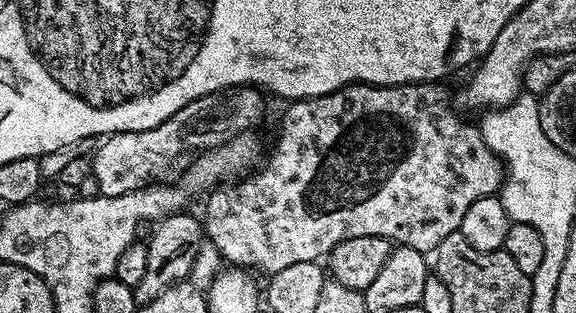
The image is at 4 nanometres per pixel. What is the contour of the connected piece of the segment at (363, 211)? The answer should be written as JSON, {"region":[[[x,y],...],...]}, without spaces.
{"region":[[[438,82],[424,84],[350,84],[332,94],[315,96],[313,100],[295,100],[287,103],[278,137],[270,148],[270,157],[253,174],[246,174],[237,181],[235,188],[217,187],[206,200],[204,215],[204,236],[216,246],[219,257],[227,265],[253,270],[255,273],[273,274],[292,266],[296,262],[318,262],[329,257],[330,252],[340,242],[348,238],[383,236],[395,245],[405,246],[423,254],[433,253],[435,248],[448,238],[448,234],[459,231],[464,222],[464,214],[472,202],[479,198],[493,196],[502,187],[504,164],[484,142],[481,127],[465,124],[450,109],[450,96]]]}

